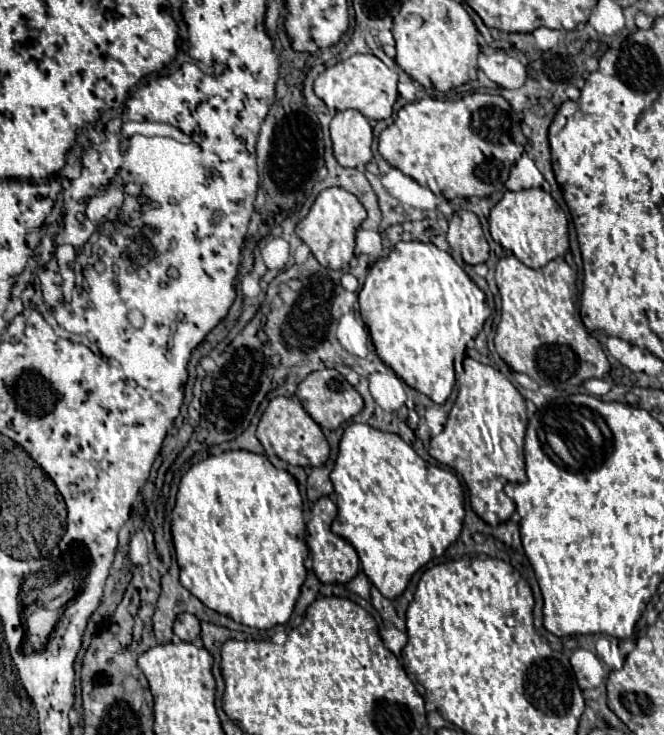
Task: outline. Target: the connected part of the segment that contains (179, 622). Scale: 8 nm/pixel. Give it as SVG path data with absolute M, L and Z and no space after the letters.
M183 612L183 614L177 614L175 618L175 624L173 624L173 632L185 640L185 642L193 642L195 638L199 638L201 634L201 628L199 628L199 620L189 614L189 612Z

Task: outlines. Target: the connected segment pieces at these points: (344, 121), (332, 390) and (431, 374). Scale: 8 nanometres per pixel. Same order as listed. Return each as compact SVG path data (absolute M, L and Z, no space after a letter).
M357 110L337 112L331 120L331 140L333 154L341 166L355 168L359 164L367 164L373 158L371 142L373 132L369 120Z
M329 368L311 372L305 380L301 380L295 396L299 398L303 408L309 412L309 416L319 426L329 428L329 430L339 428L343 422L347 422L349 418L353 418L355 414L359 414L363 410L363 398L359 396L359 392L337 370L329 370Z
M397 242L385 258L379 258L367 272L367 280L358 293L363 322L369 328L377 356L399 378L417 392L429 396L435 404L443 404L455 386L455 372L463 372L467 343L473 340L491 314L485 294L473 284L449 252L425 242Z

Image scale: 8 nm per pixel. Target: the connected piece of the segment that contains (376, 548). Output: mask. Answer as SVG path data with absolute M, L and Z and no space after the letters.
M349 424L339 442L331 482L337 494L337 518L333 520L331 530L357 550L363 572L385 598L401 596L411 576L429 560L441 556L461 534L465 512L457 476L451 470L425 462L397 434L381 432L367 424Z

